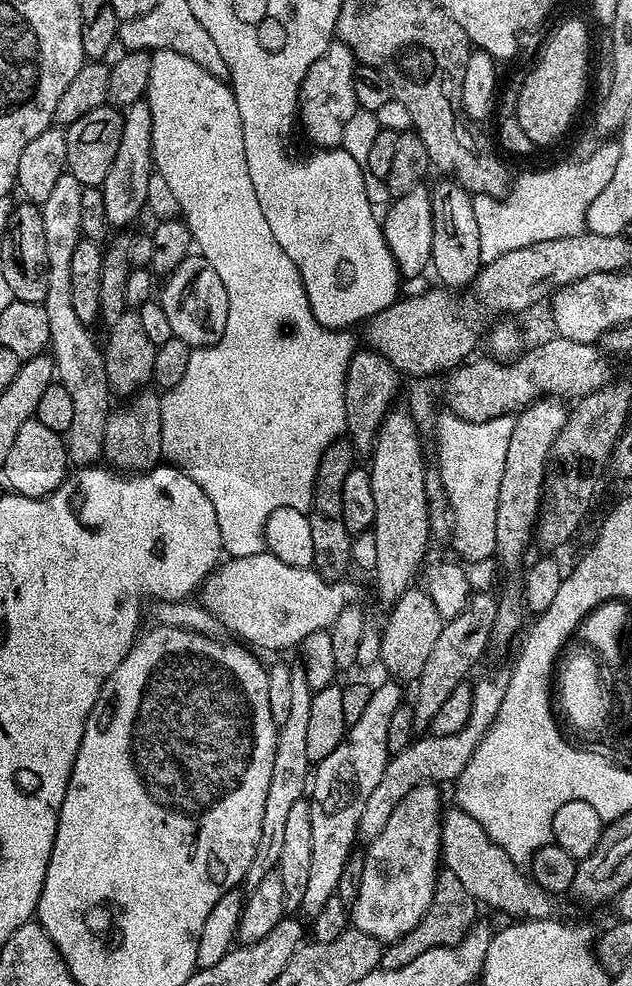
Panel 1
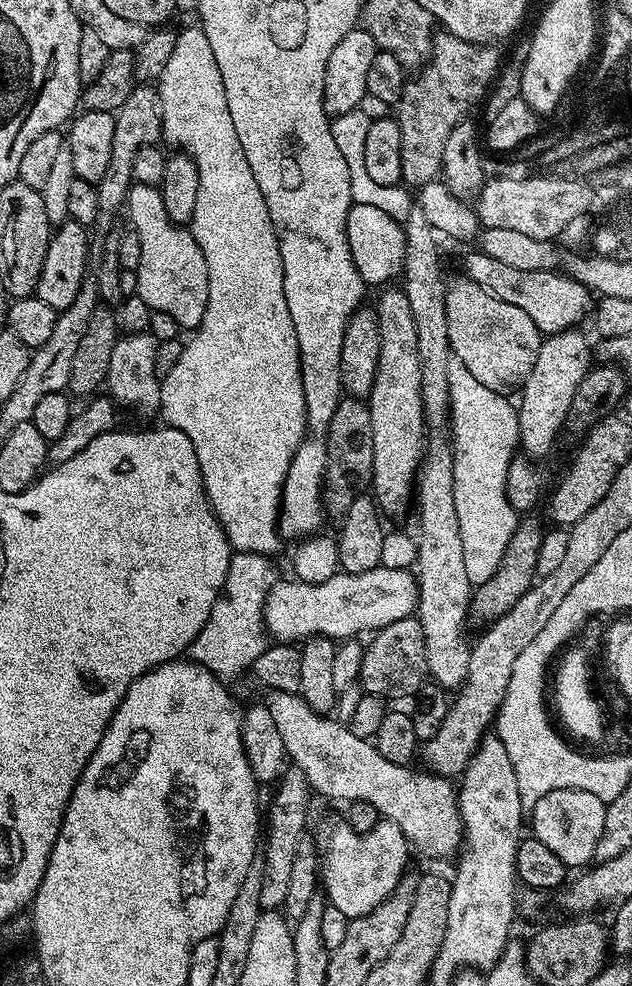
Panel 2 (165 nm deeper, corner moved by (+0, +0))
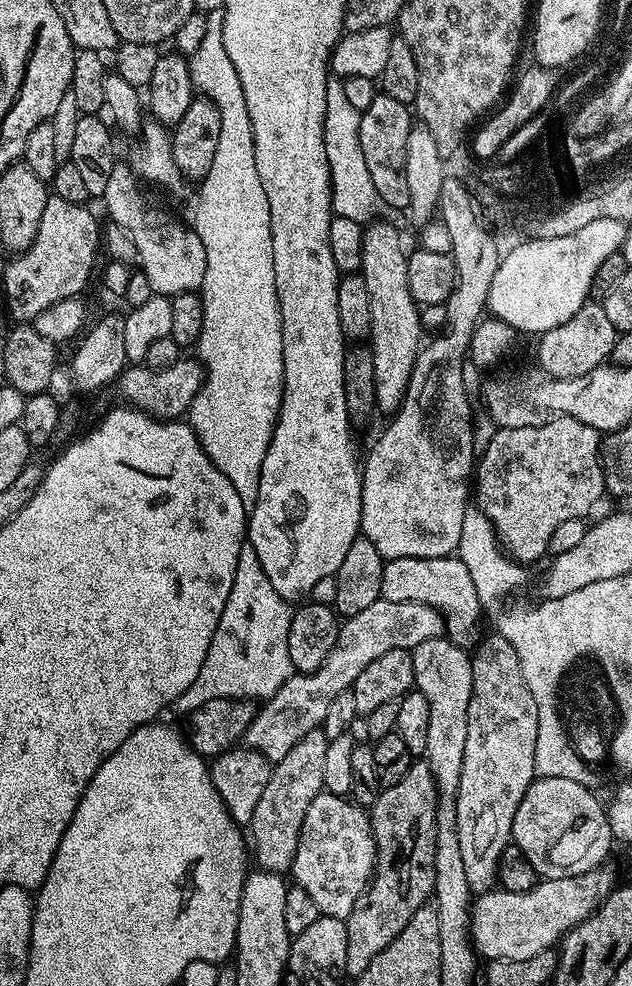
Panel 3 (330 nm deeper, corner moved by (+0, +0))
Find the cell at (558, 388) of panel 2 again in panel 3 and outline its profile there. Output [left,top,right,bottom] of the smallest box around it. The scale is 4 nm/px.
[539,302,616,380]

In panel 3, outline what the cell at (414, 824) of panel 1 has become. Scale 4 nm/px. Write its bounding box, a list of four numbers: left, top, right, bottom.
[290,791,376,921]

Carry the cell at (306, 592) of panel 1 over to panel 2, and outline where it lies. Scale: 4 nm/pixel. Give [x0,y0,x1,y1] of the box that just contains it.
[264,567,420,642]

